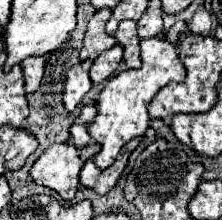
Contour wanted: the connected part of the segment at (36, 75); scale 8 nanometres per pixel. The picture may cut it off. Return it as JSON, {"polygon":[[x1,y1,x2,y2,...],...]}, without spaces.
{"polygon":[[27,57,23,63,23,75,25,75,25,89,27,93,35,93,41,85,43,73,45,73,45,57]]}

